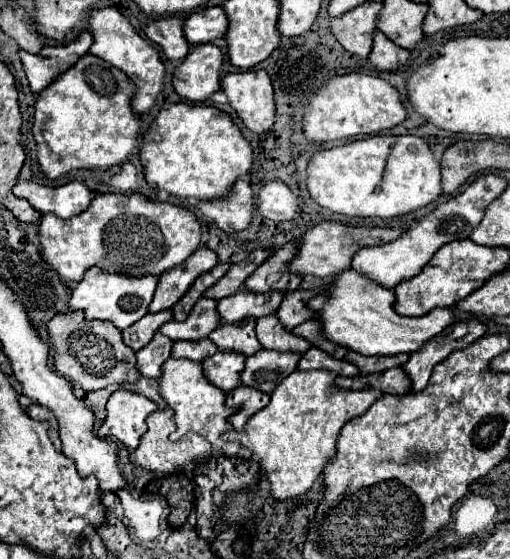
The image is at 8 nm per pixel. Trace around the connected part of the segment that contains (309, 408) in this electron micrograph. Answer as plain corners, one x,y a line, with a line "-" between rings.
295,370
279,382
271,394
271,402
247,422
243,432
231,432
231,440
249,448
261,470
265,470
275,500
305,494
321,470
335,458
341,428
349,420
365,414
381,396
379,390
339,390
333,386
335,378
337,374
325,370

